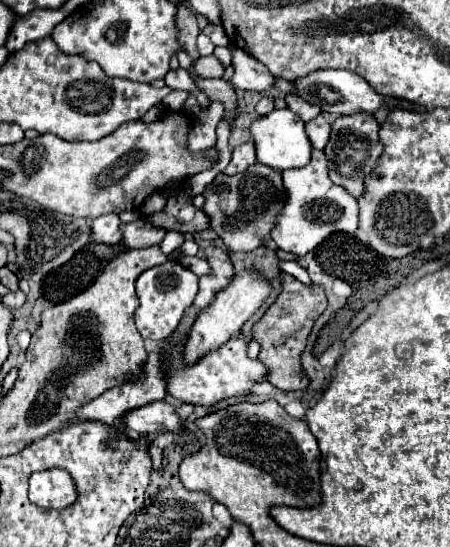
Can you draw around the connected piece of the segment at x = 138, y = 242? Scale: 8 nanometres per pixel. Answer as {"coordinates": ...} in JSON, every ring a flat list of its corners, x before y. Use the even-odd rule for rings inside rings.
{"coordinates":[[146,219,126,223,120,229,124,233,126,247,132,247,132,249,144,249,144,247,160,245,164,235,166,235,166,229,154,229,154,225,150,225,150,221,146,221]]}

